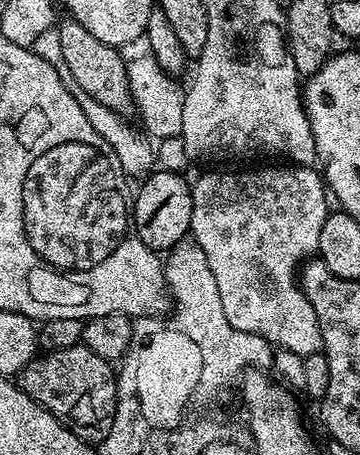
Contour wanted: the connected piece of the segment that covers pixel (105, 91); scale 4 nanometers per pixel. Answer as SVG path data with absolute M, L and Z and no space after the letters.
M65 18L56 25L60 39L60 49L63 50L64 61L71 70L72 77L96 102L109 107L121 117L128 117L128 112L134 111L132 88L128 82L127 69L123 64L120 51L114 45L99 42L95 34L87 34L83 26L72 18Z

